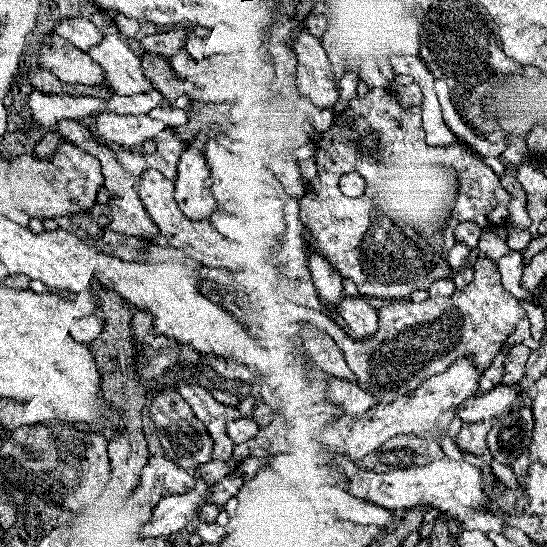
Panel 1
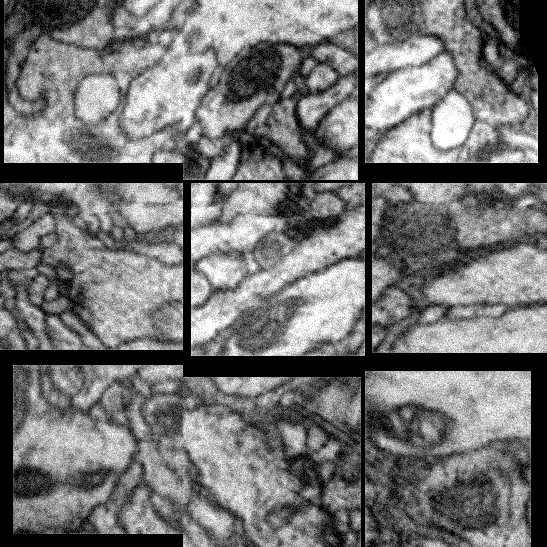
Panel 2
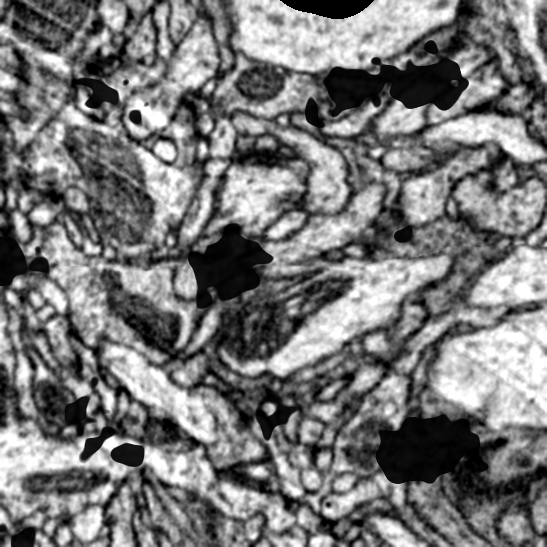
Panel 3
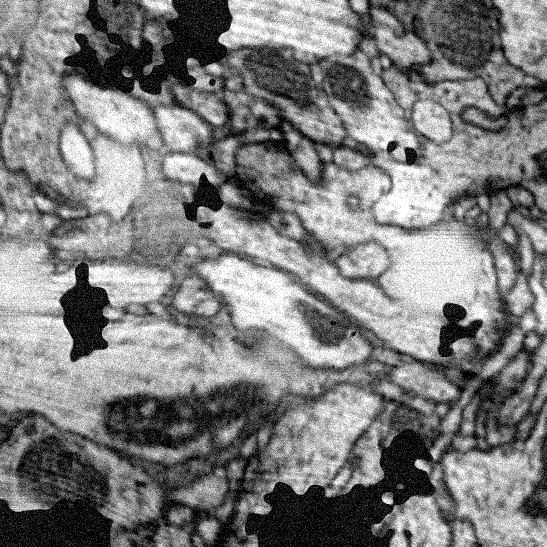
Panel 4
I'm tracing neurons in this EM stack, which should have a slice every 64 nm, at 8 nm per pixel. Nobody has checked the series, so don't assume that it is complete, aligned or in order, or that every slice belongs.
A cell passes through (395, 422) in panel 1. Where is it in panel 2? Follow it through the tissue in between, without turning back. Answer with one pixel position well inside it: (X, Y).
(246, 472)

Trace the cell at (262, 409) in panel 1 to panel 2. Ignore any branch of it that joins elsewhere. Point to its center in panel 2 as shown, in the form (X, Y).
(294, 434)

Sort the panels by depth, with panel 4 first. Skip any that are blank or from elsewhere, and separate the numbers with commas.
4, 2, 3, 1

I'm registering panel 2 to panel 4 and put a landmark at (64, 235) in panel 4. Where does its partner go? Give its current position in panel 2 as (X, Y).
(502, 203)

